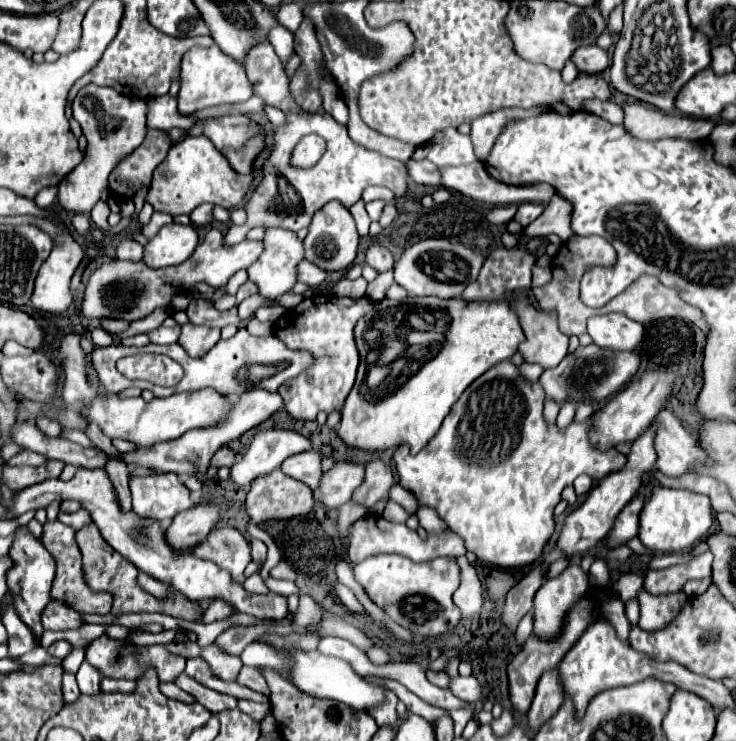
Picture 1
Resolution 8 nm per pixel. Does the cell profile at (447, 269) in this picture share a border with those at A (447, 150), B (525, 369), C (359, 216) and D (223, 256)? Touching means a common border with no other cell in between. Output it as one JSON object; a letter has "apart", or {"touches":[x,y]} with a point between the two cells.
{"A":"apart","B":"apart","C":"apart","D":"apart"}

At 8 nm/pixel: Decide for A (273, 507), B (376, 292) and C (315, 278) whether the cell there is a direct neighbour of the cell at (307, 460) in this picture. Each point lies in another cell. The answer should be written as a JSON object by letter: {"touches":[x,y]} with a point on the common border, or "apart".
{"A":{"touches":[296,479]},"B":"apart","C":"apart"}

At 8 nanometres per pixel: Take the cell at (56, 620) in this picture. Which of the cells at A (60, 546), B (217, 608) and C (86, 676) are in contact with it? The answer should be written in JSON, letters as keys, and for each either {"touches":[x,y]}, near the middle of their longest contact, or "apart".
{"A":{"touches":[67,604]},"B":"apart","C":"apart"}

